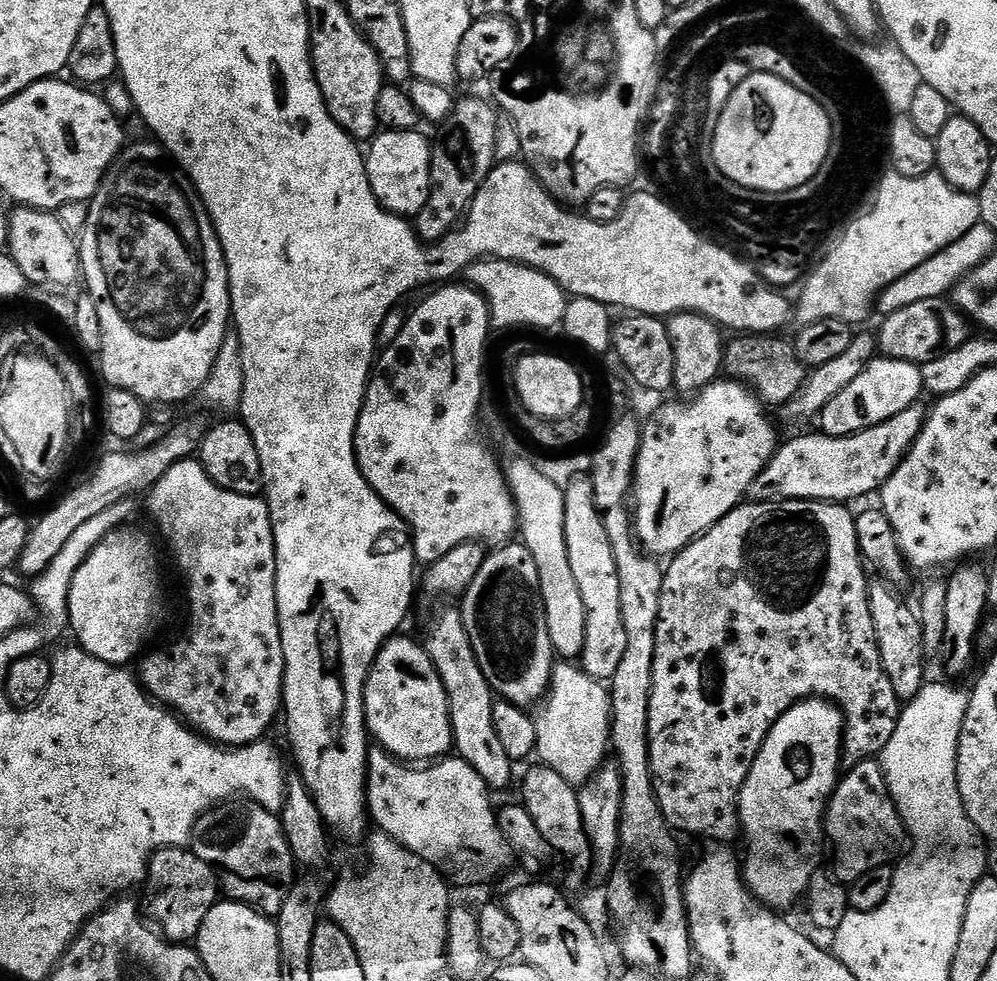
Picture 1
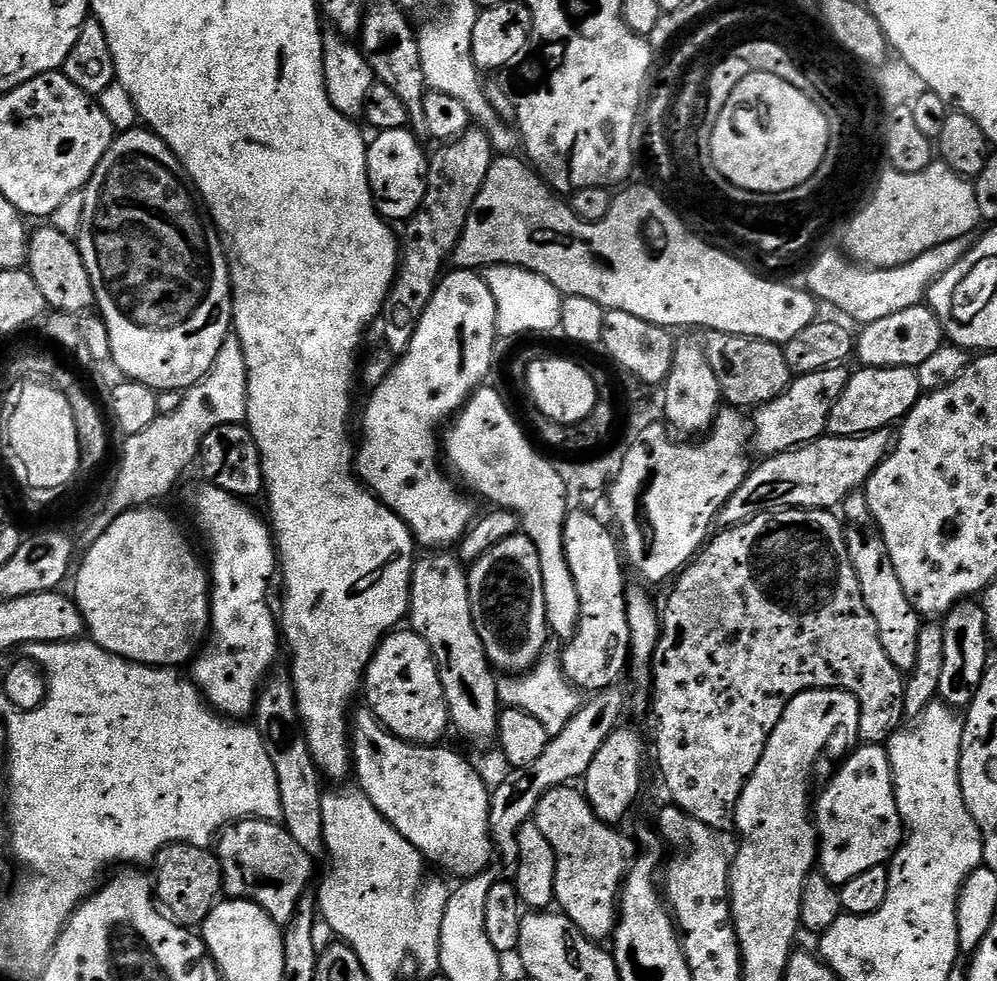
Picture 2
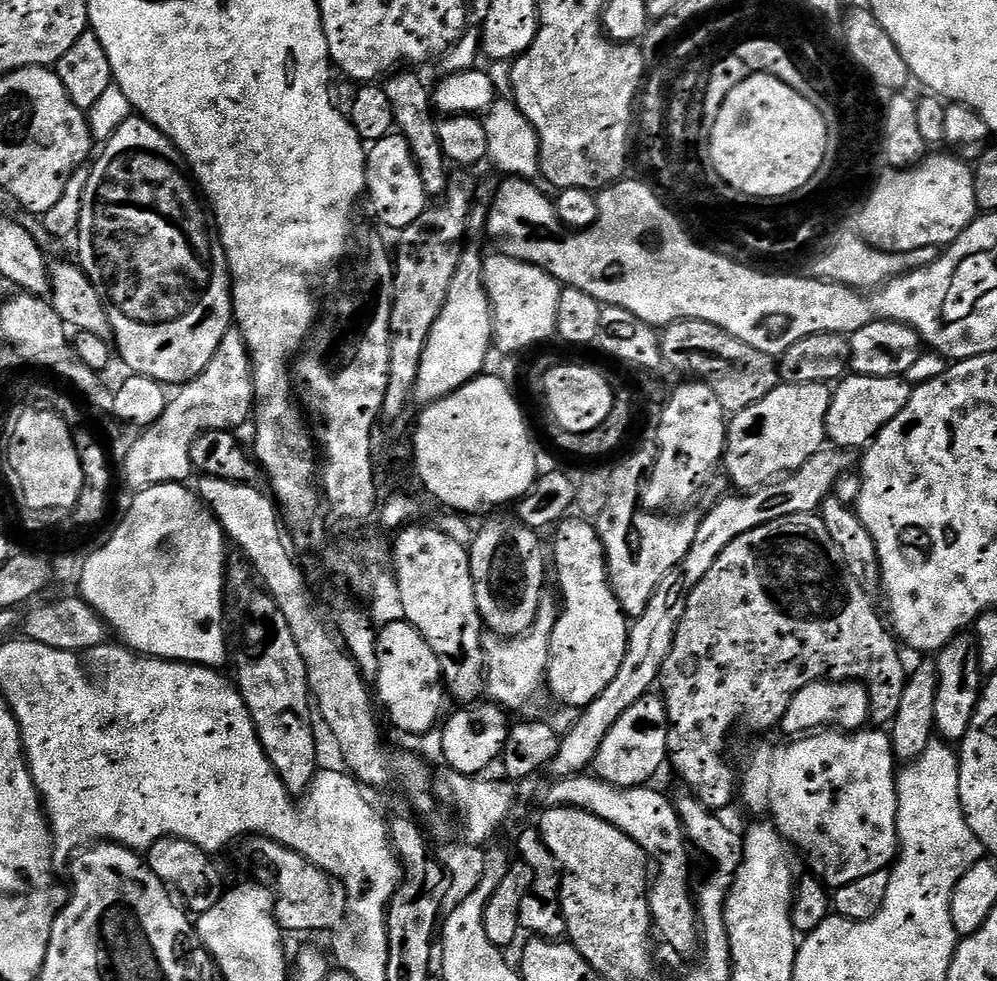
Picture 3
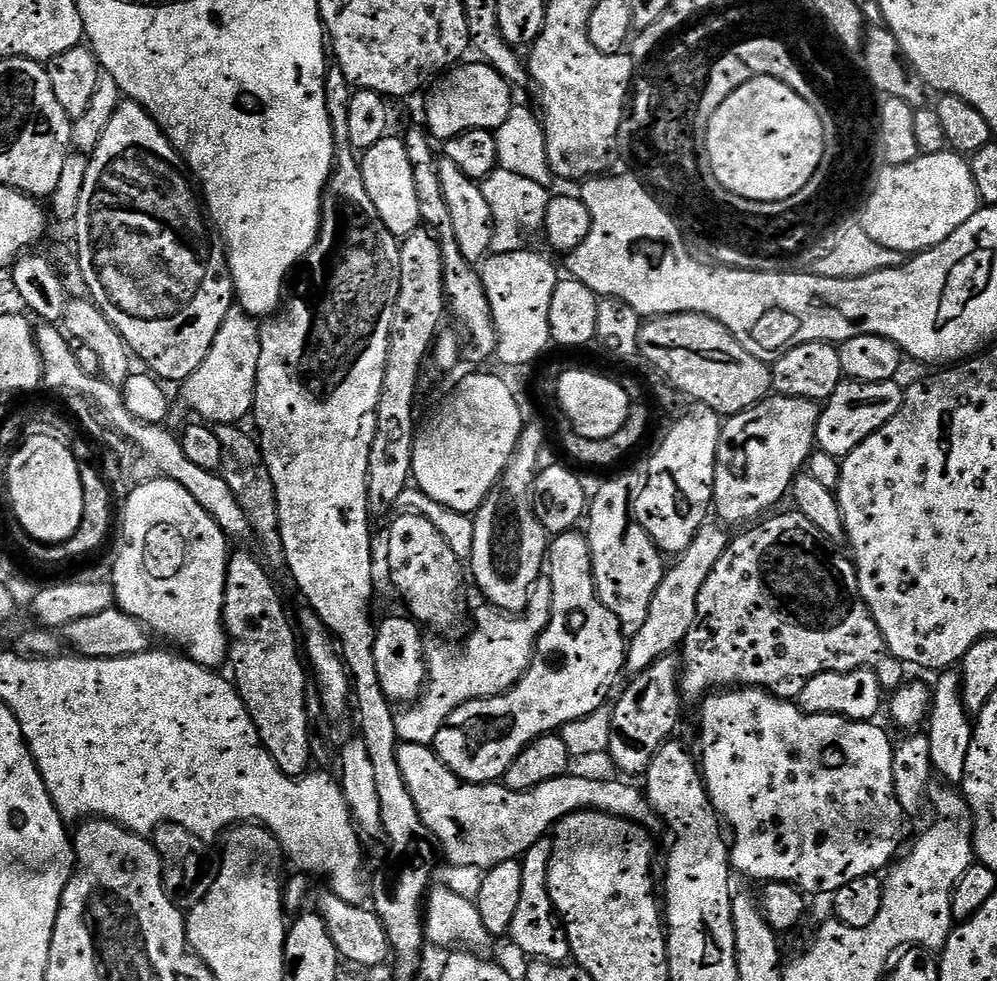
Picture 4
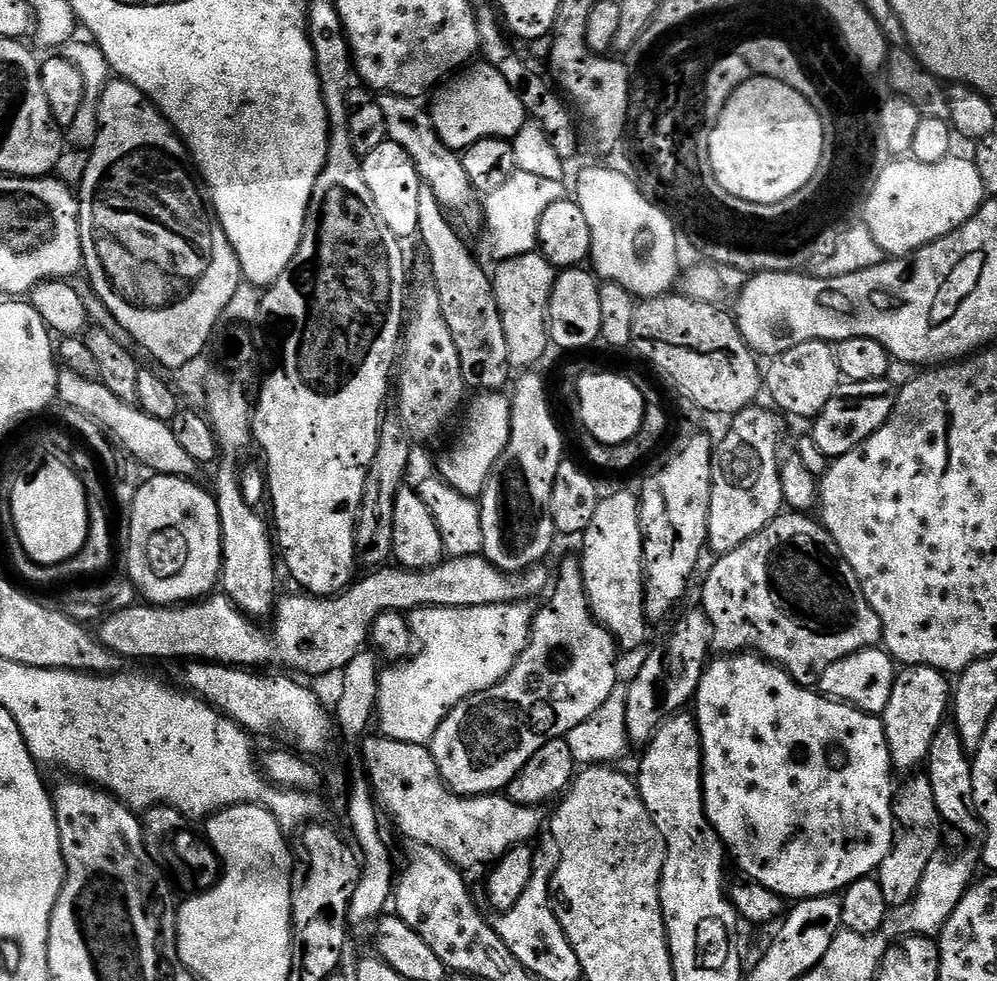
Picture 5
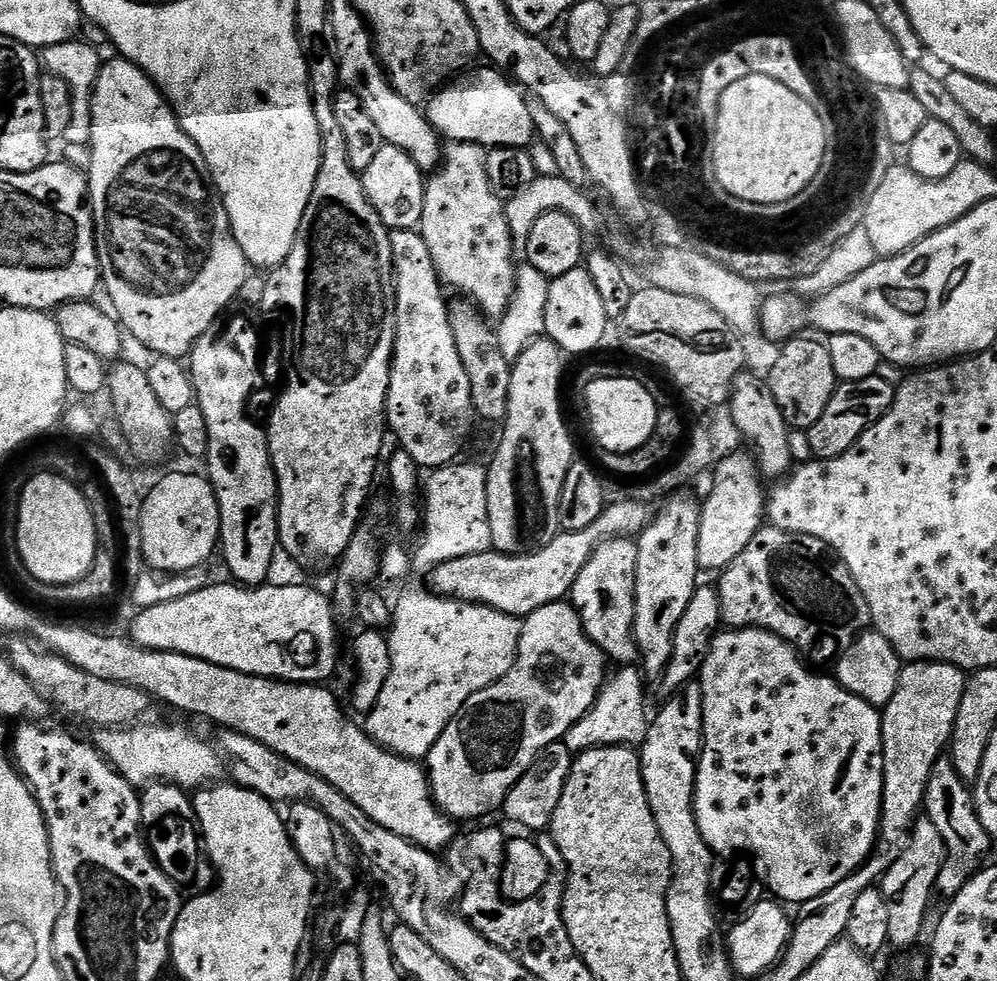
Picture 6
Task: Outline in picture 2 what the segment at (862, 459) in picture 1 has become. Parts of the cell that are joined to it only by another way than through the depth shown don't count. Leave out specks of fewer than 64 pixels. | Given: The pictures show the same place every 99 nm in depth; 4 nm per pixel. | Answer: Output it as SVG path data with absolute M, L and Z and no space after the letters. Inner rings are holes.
M879 428L877 432L867 432L864 436L834 436L831 434L825 434L820 437L819 440L810 442L809 444L804 444L801 448L792 448L789 452L783 452L777 456L770 456L764 459L761 459L759 462L760 465L753 467L748 473L746 482L742 482L742 486L738 486L738 490L731 496L730 499L726 502L726 506L720 509L720 515L718 517L719 523L724 526L731 526L733 524L741 524L746 522L750 518L755 516L760 516L763 512L779 512L786 508L822 508L825 510L836 510L839 509L844 502L844 499L852 492L861 491L867 485L868 480L874 474L874 470L879 464L883 462L884 459L888 456L888 453L891 452L892 446L894 443L894 436L888 428Z

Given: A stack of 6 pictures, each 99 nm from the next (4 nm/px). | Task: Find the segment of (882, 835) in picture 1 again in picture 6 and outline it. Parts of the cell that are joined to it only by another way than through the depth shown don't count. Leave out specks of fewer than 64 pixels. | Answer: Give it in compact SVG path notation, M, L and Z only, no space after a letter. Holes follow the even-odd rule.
M733 628L717 634L712 640L704 665L698 673L702 690L704 715L704 747L696 765L696 821L704 841L717 857L731 852L749 852L756 876L773 892L777 901L789 900L793 906L805 904L818 894L826 894L830 886L838 886L842 878L856 872L873 855L880 834L880 811L884 789L884 739L880 729L881 713L862 698L850 694L831 675L815 676L799 660L797 649L766 628Z

